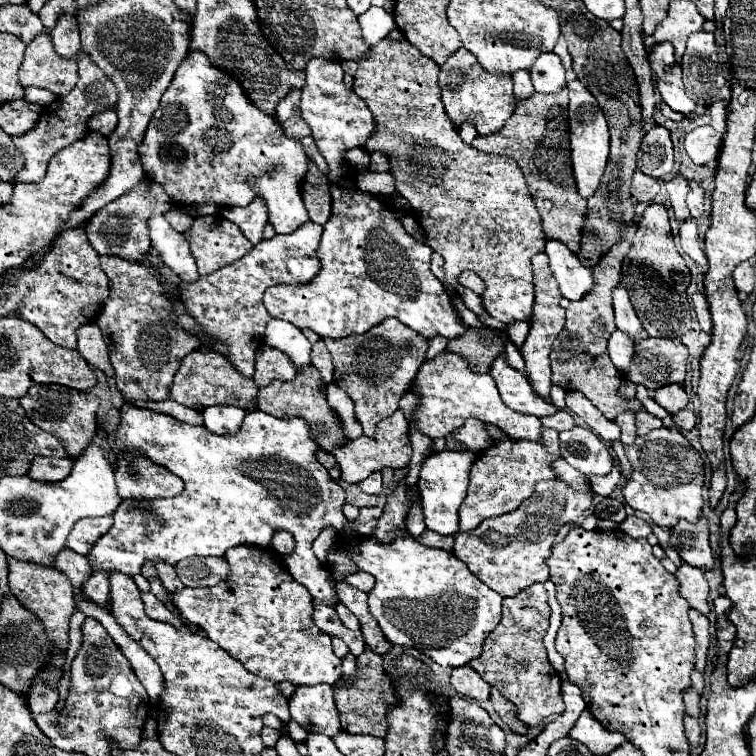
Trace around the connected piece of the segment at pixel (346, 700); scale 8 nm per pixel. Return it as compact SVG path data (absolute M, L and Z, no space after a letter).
M369 648L361 656L357 656L357 672L353 678L347 680L345 686L333 688L335 706L339 712L341 728L349 734L371 734L371 736L385 736L387 734L387 712L395 706L395 690L391 678L383 670L383 658L377 658Z

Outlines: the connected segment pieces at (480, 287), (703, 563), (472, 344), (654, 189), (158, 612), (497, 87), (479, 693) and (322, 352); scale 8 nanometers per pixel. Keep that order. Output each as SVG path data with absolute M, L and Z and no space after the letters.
M465 270L461 276L459 276L459 284L461 286L465 286L465 288L471 288L475 294L483 294L483 290L485 290L485 282L481 282L481 278L475 274L475 272L469 272L469 270Z
M703 516L695 524L685 520L677 522L677 526L671 528L671 546L689 566L709 570L715 564L709 548L709 524Z
M467 328L467 332L461 338L453 338L449 342L447 350L461 354L469 362L469 366L471 366L473 372L481 372L483 374L483 372L491 370L493 358L497 358L499 354L503 354L503 350L505 350L505 338L507 338L505 332L501 336L497 330L491 330L491 328L481 328L480 330L479 328Z
M643 172L633 174L633 184L631 184L631 194L637 202L649 204L659 192L659 182L651 176L645 176Z
M141 592L141 600L143 600L143 604L145 604L145 612L147 612L149 618L153 618L153 620L157 620L157 622L167 622L167 624L171 624L171 626L175 626L175 628L181 628L181 630L189 630L189 628L177 618L177 614L169 612L169 608L163 606L151 592Z
M459 48L443 66L439 72L439 86L443 104L447 110L447 116L455 126L459 126L463 120L471 120L481 136L493 134L501 130L505 120L515 110L515 98L513 98L513 80L509 74L489 74L483 70L483 66L477 62L477 58L465 50Z
M469 666L455 668L451 672L451 686L459 694L463 694L467 698L473 698L473 700L487 700L489 690L491 690L491 686Z
M317 340L313 344L313 350L311 350L311 364L321 372L323 380L329 384L333 382L333 364L331 364L331 354L325 346L323 340Z

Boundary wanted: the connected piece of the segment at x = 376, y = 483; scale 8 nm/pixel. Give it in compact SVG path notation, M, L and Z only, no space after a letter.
M373 472L369 478L365 478L361 482L361 490L367 492L367 494L381 494L381 488L383 488L383 484L381 484L381 472Z

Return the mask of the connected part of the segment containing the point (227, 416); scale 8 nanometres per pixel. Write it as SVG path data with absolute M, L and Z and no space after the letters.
M209 406L203 410L205 428L215 434L235 434L245 414L247 412L237 406Z

